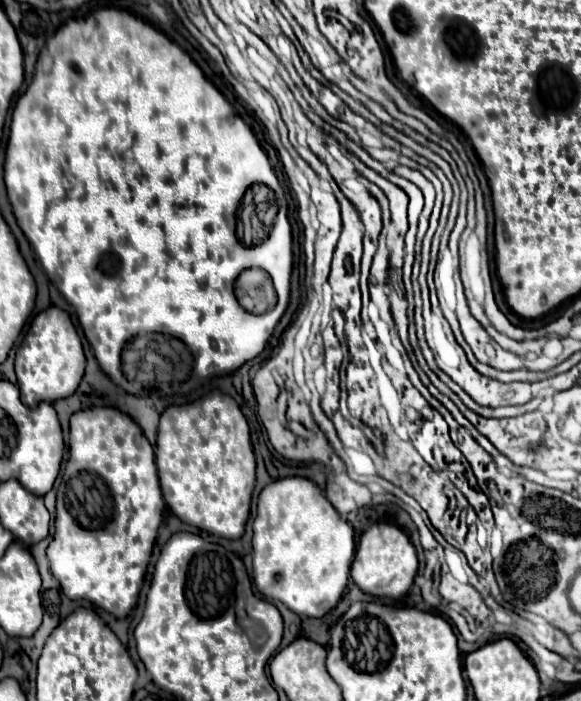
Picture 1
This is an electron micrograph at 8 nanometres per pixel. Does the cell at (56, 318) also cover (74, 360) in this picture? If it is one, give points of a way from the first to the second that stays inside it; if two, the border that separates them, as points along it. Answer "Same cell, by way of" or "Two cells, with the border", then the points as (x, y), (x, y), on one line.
Same cell, by way of (68, 356)

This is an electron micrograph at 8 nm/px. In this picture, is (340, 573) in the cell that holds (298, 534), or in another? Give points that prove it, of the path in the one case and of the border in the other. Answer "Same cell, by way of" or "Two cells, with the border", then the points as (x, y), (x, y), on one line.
Same cell, by way of (317, 554)

